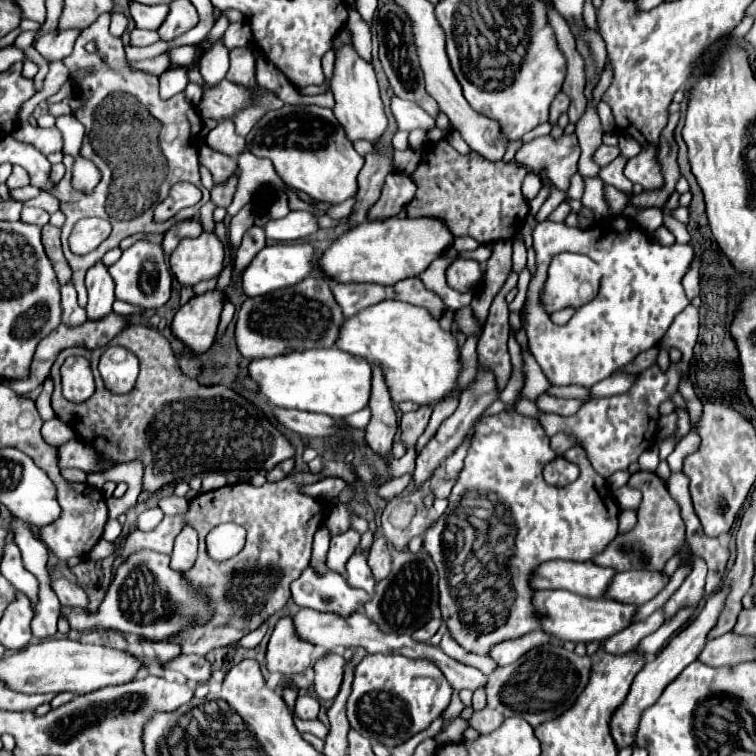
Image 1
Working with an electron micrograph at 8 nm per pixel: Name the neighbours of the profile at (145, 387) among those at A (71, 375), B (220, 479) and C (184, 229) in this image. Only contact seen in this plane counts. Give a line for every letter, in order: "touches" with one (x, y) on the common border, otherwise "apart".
A: touches (91, 371)
B: touches (216, 472)
C: apart

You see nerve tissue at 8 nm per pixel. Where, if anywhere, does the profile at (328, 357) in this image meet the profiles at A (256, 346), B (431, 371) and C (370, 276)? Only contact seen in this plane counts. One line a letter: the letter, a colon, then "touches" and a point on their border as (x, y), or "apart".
A: touches (293, 350)
B: touches (354, 354)
C: apart

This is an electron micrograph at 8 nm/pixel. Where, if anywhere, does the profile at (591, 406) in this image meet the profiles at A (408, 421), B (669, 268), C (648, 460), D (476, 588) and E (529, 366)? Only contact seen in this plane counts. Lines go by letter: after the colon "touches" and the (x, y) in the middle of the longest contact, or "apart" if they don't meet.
A: apart
B: touches (677, 314)
C: touches (644, 451)
D: touches (591, 463)
E: touches (526, 397)

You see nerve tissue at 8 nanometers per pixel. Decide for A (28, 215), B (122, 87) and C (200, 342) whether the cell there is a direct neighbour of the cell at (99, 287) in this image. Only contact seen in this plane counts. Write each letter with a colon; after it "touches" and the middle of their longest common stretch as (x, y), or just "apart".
A: apart
B: touches (85, 282)
C: apart

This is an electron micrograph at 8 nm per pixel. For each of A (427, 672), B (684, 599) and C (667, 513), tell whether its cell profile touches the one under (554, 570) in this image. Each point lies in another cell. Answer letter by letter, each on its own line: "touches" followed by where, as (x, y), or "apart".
A: apart
B: apart
C: touches (603, 566)

